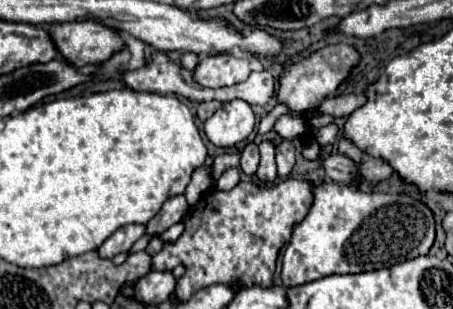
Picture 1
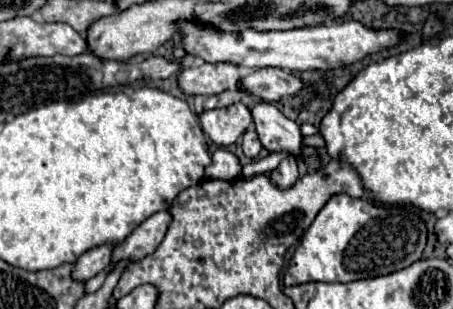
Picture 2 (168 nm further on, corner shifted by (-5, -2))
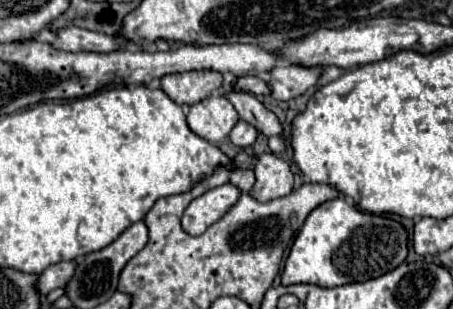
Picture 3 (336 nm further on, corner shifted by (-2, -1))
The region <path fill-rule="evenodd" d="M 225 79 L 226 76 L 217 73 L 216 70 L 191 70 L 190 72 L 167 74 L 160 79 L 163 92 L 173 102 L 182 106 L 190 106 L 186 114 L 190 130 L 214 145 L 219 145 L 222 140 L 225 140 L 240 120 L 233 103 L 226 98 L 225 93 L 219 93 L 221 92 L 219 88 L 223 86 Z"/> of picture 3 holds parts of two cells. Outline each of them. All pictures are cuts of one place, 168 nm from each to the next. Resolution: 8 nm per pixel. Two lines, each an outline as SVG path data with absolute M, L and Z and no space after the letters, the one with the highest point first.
M191 70L167 74L160 79L160 85L173 102L191 107L208 96L219 94L225 79L226 76L216 70Z
M225 93L208 96L192 104L186 117L190 130L214 145L225 140L240 120L239 113Z

